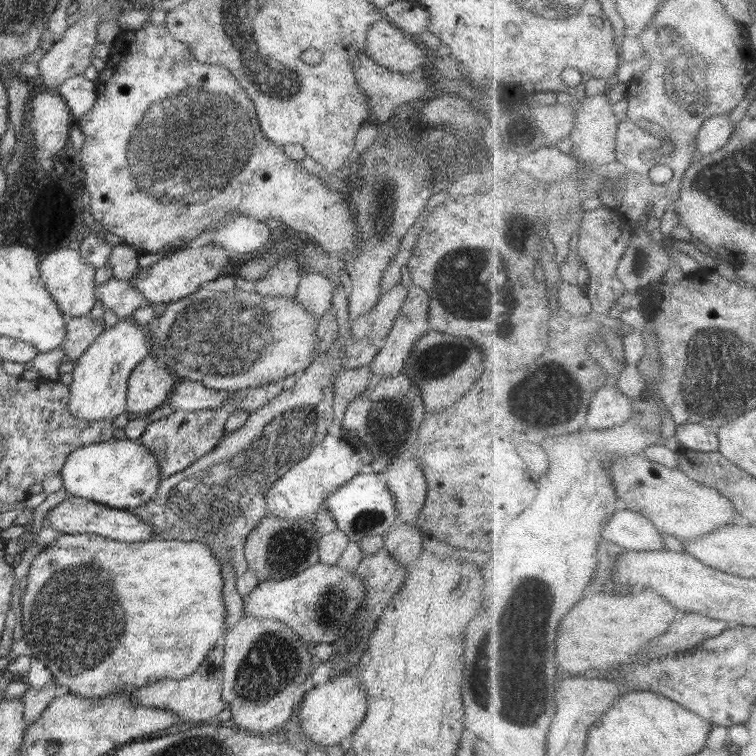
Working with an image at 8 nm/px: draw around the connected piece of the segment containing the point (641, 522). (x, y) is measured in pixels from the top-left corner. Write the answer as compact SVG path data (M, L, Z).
M629 507L618 509L606 522L605 540L614 540L622 548L636 551L668 550L664 533L642 512Z

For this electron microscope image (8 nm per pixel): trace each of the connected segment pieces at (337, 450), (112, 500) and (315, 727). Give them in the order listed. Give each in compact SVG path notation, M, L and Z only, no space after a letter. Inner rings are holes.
M327 433L320 444L314 445L306 459L294 464L287 473L269 485L266 492L267 507L273 516L283 520L312 522L317 517L326 498L337 492L340 486L349 484L354 476L360 474L364 466L365 461L346 440Z
M110 439L87 444L72 452L60 474L67 495L130 511L151 500L163 480L157 456L140 441Z
M354 672L336 675L322 686L310 686L306 689L298 710L301 736L324 746L340 745L346 736L354 733L358 725L362 724L367 710L366 689L362 687L362 683L358 683Z

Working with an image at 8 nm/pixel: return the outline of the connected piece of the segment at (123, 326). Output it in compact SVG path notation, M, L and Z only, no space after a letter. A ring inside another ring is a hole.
M120 317L116 325L104 329L78 359L72 372L68 409L74 417L86 421L114 419L126 411L127 380L130 373L150 354L150 331L134 321L134 317Z

